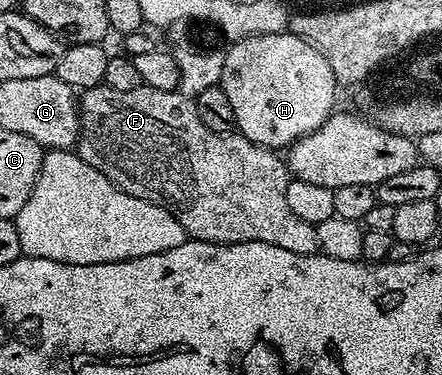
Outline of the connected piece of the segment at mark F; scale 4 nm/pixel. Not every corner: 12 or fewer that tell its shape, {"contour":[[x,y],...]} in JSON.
{"contour":[[145,85],[81,92],[76,154],[190,239],[319,254],[283,156]]}

